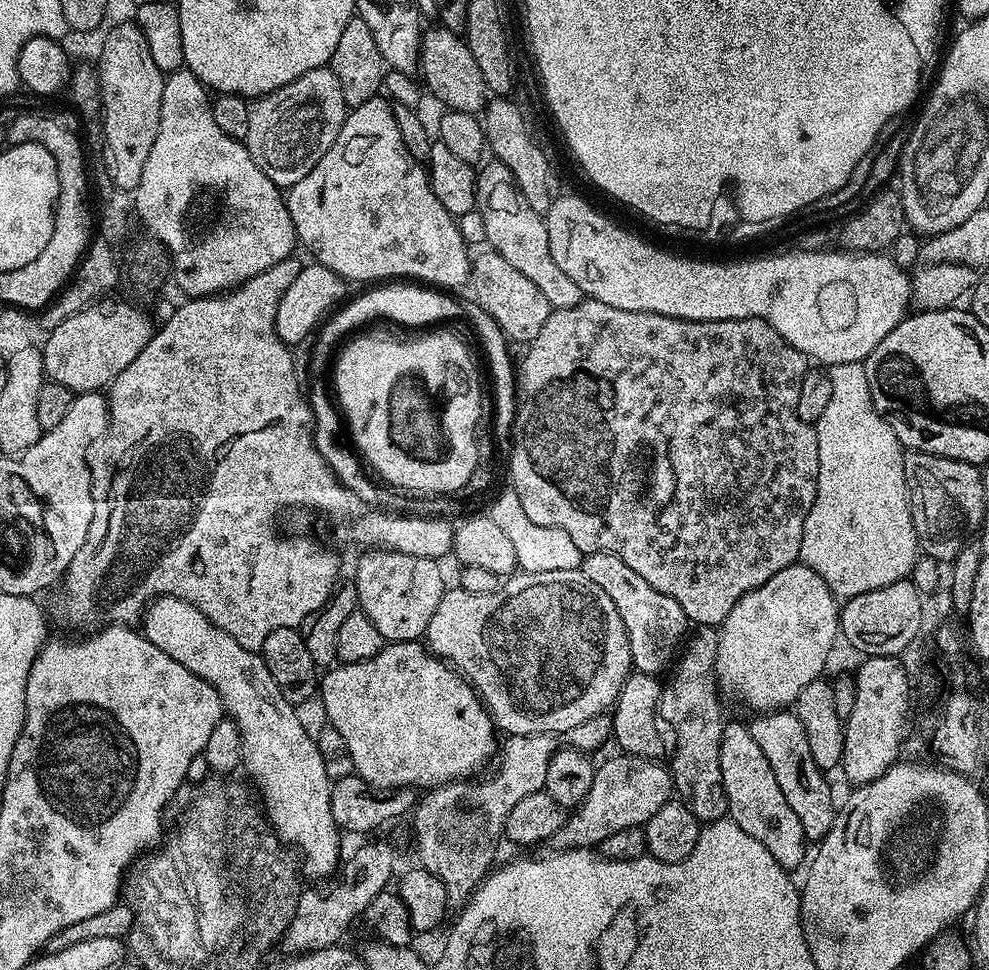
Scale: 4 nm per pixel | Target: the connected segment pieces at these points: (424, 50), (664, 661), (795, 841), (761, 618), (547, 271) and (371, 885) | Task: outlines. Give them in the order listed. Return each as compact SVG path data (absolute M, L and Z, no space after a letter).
M435 26L423 33L420 37L420 67L419 75L422 77L422 84L428 88L444 103L445 109L453 112L474 112L483 113L484 105L489 99L490 93L482 78L482 70L478 70L478 62L468 49L463 35L459 32L452 32L449 28Z
M613 552L587 553L582 560L582 571L590 582L602 586L610 602L614 602L614 610L618 610L618 618L622 618L622 626L628 635L633 669L651 676L660 674L664 667L667 669L690 628L689 618L682 606L678 606L674 598L654 590L646 578L630 570L630 566L626 566L626 562L622 562L622 558Z
M725 723L721 734L721 768L727 815L738 822L750 838L758 838L758 842L770 850L778 866L795 870L804 860L806 847L802 822L798 822L794 810L790 810L774 778L774 770L770 770L770 762L766 762L766 754L762 754L758 742L754 742L754 734L750 734L747 723Z
M799 562L778 570L770 582L750 590L726 614L724 623L719 625L717 638L717 660L715 675L718 684L725 692L737 692L748 704L753 704L761 713L784 710L795 705L798 694L810 682L825 675L824 667L828 664L828 655L832 652L840 636L840 608L837 597L826 586L826 582L814 570Z
M492 158L477 171L476 202L486 226L487 247L502 254L510 266L522 270L522 274L526 274L526 278L546 294L546 302L553 310L569 308L582 299L578 285L568 275L562 274L558 262L554 262L545 217L526 202L522 190L518 190L518 182L514 182L514 174L510 174L510 166Z
M372 840L364 844L352 857L345 859L339 865L338 871L331 878L325 879L317 888L305 887L298 898L298 910L294 910L294 918L288 929L284 931L283 947L289 948L289 953L303 954L313 952L319 948L331 948L339 945L344 936L344 931L351 926L355 920L359 921L364 915L366 906L378 898L378 894L389 887L392 880L392 871L396 868L396 852L384 840Z

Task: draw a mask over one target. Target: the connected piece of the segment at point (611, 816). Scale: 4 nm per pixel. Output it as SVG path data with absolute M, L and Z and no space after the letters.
M615 754L597 767L594 782L582 803L565 819L564 825L546 841L554 852L567 848L595 849L610 834L618 830L638 828L647 824L654 814L673 799L674 789L671 771L656 758Z

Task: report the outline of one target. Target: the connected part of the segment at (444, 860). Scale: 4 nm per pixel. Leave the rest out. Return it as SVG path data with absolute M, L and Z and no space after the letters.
M551 732L505 735L494 760L496 769L480 778L485 780L454 780L425 791L419 797L414 808L416 817L412 820L412 828L416 831L416 852L420 855L418 864L434 873L442 886L446 886L449 905L467 904L481 880L493 871L497 863L496 843L504 836L506 818L526 794L543 789L546 766L550 766L552 753L558 747L556 740Z

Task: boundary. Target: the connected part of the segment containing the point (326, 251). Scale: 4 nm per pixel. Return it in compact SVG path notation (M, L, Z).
M383 99L367 100L362 102L362 106L351 109L348 115L344 117L342 130L338 130L338 138L334 138L334 146L330 146L330 150L326 150L326 154L322 154L318 166L314 166L314 170L310 170L310 174L306 174L306 178L294 182L291 188L287 189L286 203L290 218L294 222L296 239L303 247L305 244L316 255L313 256L315 263L334 270L346 282L352 282L352 280L388 282L393 278L407 278L409 281L423 282L425 285L435 286L440 290L456 290L452 288L460 288L463 284L465 287L470 280L472 260L470 255L468 256L469 245L464 243L462 234L459 232L457 217L450 215L446 206L442 206L442 202L438 202L438 198L434 198L434 190L428 181L425 165L421 161L415 160L410 154L410 150L406 150L406 142L402 142L398 122L392 113L392 104L387 99L384 99L385 101Z

